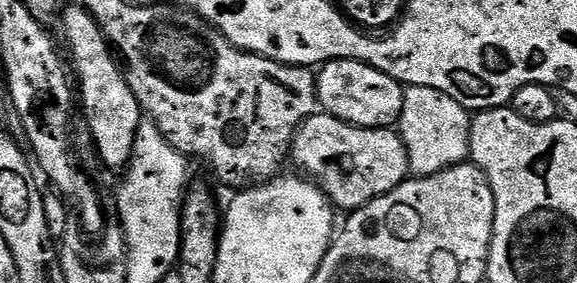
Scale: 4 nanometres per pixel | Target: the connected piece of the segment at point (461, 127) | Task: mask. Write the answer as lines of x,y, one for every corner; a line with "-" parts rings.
417,85
405,88
404,106
402,115
398,122
400,138
404,140
404,146
408,152
408,168
415,176
429,177
438,172
439,169
448,169
452,165
467,162
470,157
468,147
468,133
472,130
469,110
462,106
450,95
442,91
434,91
430,87
418,87

